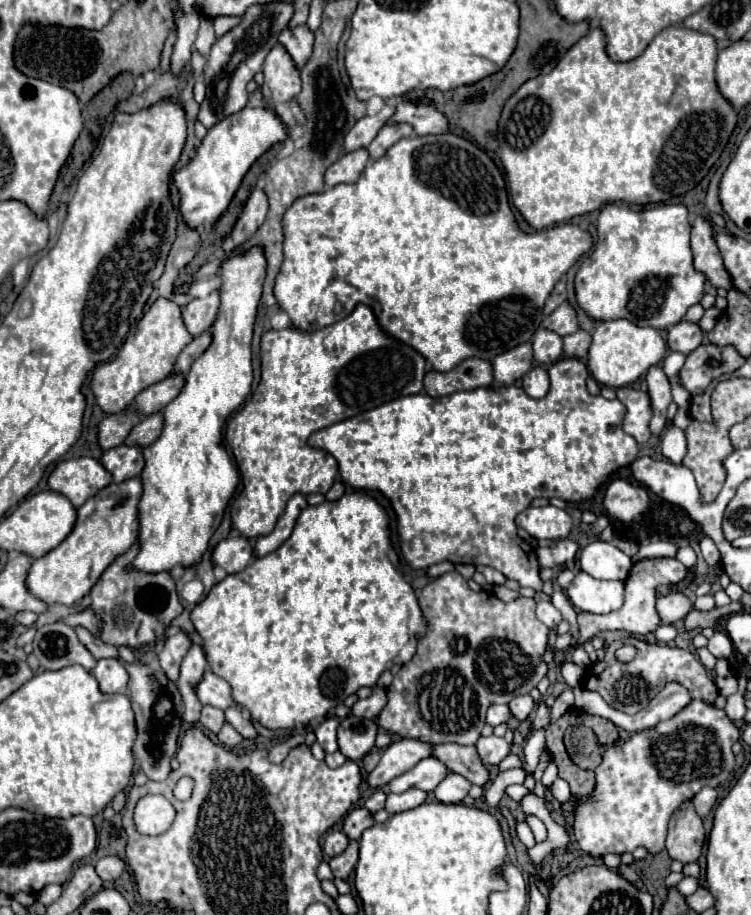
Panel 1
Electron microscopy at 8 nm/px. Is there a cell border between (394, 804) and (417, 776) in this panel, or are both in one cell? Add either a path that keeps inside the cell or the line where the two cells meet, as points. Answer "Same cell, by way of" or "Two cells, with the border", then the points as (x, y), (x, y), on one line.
Two cells, with the border (387, 791), (400, 794), (409, 790), (409, 788), (420, 788), (421, 790), (424, 790), (427, 793)

